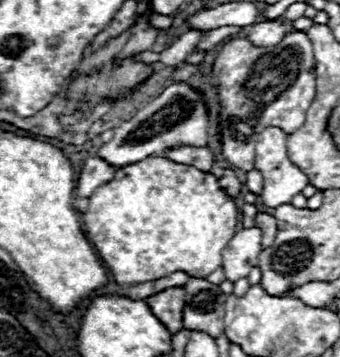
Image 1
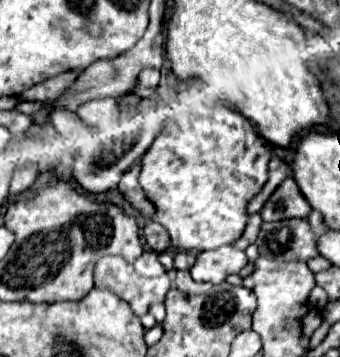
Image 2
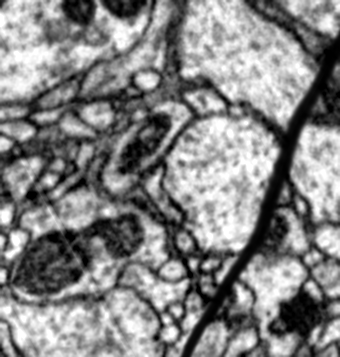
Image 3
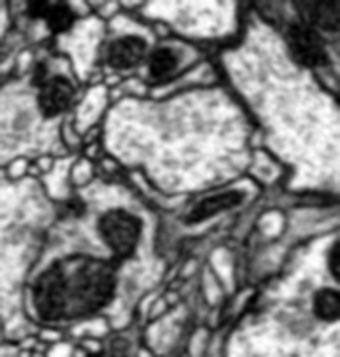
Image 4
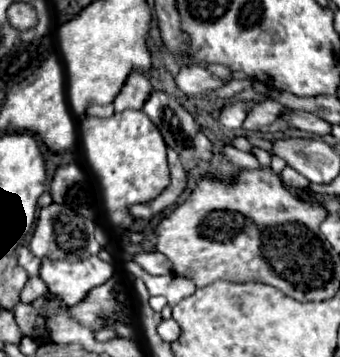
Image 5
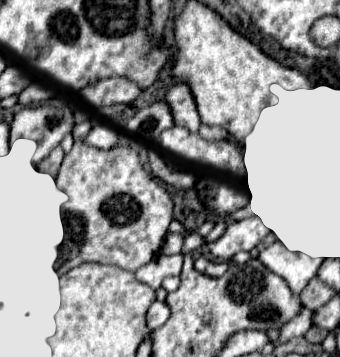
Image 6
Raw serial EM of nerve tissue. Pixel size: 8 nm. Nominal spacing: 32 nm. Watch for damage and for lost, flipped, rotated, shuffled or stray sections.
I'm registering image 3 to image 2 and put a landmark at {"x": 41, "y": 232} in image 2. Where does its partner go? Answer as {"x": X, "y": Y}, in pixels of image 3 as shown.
{"x": 59, "y": 236}

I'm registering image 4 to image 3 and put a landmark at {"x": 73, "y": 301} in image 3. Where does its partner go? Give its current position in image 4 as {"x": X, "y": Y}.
{"x": 29, "y": 257}

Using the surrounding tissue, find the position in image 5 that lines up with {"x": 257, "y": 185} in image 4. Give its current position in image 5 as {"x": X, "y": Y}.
{"x": 153, "y": 99}

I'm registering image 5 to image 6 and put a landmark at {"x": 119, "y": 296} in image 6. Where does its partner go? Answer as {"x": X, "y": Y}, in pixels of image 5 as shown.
{"x": 209, "y": 312}

